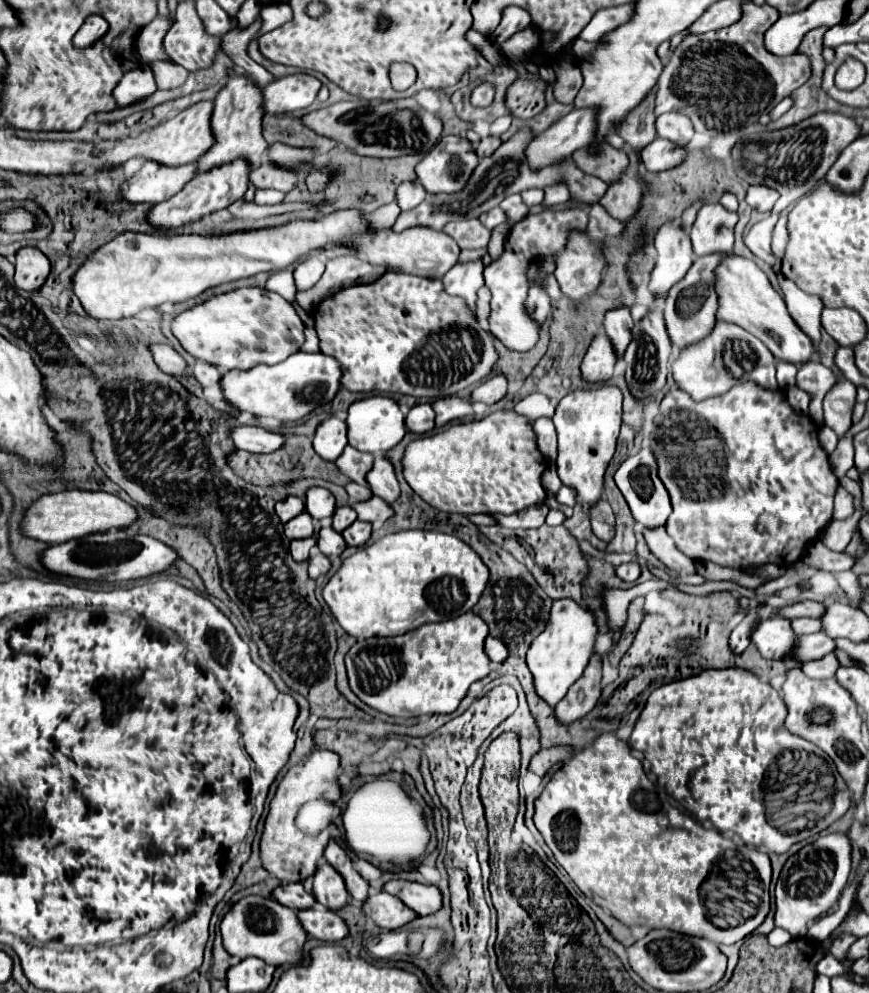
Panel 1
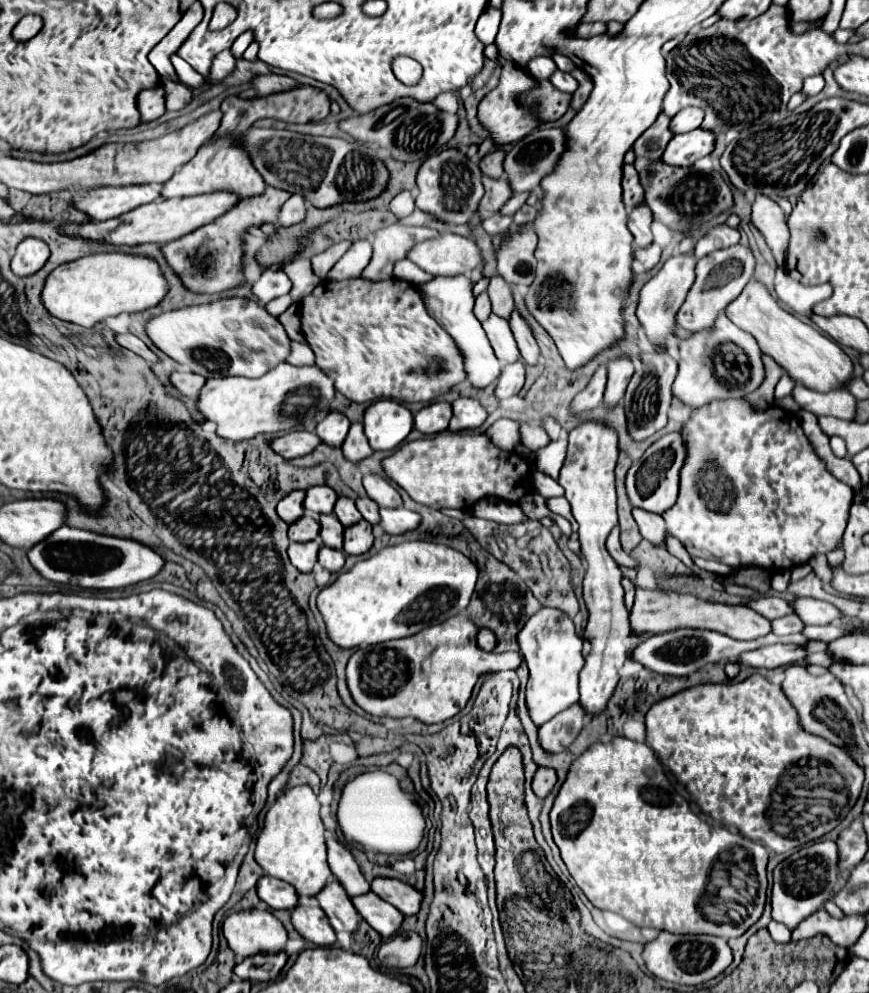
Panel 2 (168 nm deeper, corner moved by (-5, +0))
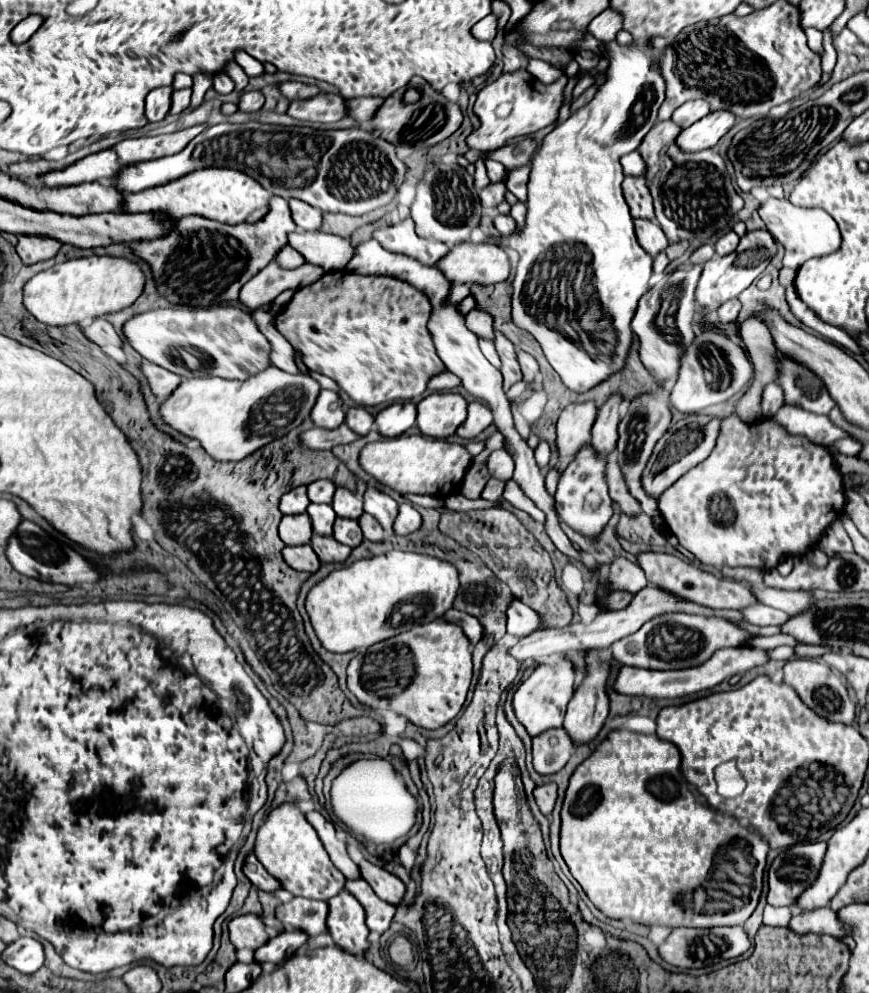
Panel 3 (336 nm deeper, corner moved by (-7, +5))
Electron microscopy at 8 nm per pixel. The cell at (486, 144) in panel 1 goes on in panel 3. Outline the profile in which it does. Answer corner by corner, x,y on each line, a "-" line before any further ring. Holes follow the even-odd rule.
486,160
486,168
488,168
488,178
490,178
492,184
506,180
506,168
504,168
504,164
500,164
496,160

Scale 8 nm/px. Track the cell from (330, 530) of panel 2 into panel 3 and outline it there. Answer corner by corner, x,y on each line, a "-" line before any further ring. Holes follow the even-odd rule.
310,504
308,506
308,516
312,520
312,530
318,534
332,534
332,524
334,524
334,510
328,504

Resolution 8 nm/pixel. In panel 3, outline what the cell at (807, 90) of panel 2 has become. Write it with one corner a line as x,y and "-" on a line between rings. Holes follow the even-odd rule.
824,32
824,56
822,56
822,72
832,72
836,64
836,50
832,46
832,32

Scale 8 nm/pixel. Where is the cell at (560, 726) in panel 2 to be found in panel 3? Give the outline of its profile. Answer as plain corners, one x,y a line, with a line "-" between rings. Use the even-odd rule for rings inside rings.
564,728
554,732
544,732
542,736
536,736
532,740
534,770
538,774
556,774
566,766
572,752
574,744
570,744
570,736
566,736

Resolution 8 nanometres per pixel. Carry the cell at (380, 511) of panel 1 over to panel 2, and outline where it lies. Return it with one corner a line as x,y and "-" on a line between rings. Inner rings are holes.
380,509
380,527
386,533
404,533
416,529
420,523
420,515
408,509

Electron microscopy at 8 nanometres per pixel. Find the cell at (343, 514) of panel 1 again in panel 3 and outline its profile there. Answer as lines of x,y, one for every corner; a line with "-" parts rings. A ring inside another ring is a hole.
336,488
336,494
334,494
334,502
332,502
332,508
336,512
336,516
342,516
342,518
352,518
352,520
358,520
362,516
362,500
358,500
350,490
346,488

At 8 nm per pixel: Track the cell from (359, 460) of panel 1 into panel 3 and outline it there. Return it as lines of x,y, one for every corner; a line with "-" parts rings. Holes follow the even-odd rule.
354,406
354,408
350,408
346,412
346,420
344,422
350,426
350,430
358,432
360,436
366,436
370,432
372,424
374,424
374,416
366,408

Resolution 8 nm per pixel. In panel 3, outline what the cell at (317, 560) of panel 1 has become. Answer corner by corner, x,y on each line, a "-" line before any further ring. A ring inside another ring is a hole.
312,534
312,548
318,554
320,562
344,562
352,548
346,544
340,544
334,536
320,536

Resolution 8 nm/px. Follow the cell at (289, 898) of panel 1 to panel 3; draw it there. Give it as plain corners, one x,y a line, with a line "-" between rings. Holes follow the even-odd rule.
248,854
248,856
246,856
244,868
242,868
244,874
246,874
246,878
248,878
256,888
260,888
260,890
264,890
264,892
274,892
274,890
278,890
280,884
272,880
272,876
262,868
262,864
260,864
260,862
252,862
252,864
248,866
248,858
256,858
256,856
254,856
254,854

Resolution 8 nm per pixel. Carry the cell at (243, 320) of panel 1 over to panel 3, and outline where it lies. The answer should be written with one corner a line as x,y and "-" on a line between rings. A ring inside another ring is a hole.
210,306
210,308
158,308
130,318
122,326
124,340
148,362
178,372
170,360
170,350
196,348
212,358
212,376
226,380
246,380
270,366
270,344
256,328
248,310
236,306

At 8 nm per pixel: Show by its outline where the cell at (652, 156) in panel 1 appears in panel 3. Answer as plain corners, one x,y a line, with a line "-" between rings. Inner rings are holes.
710,112
706,118
682,130
676,142
686,152
712,148
734,126
734,122
736,122
736,116
732,112

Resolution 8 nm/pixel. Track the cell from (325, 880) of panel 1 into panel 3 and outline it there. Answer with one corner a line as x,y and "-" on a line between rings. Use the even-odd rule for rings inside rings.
346,890
334,896
328,902
328,906
330,906
330,912
328,912
326,926
334,944
348,954
364,956
364,952
370,946
368,942
370,930
364,922
366,920
364,908

